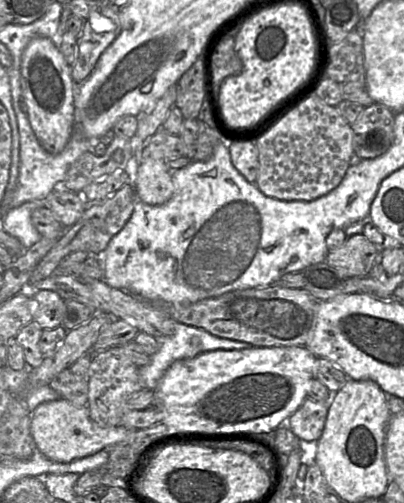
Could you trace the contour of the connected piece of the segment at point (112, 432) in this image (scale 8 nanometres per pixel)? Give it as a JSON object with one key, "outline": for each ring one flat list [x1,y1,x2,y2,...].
{"outline":[[64,399,42,403,31,415,31,434,38,450,48,459,59,463,69,463,119,443,131,444,137,430,121,425,100,427,92,420,88,407,77,407]]}

